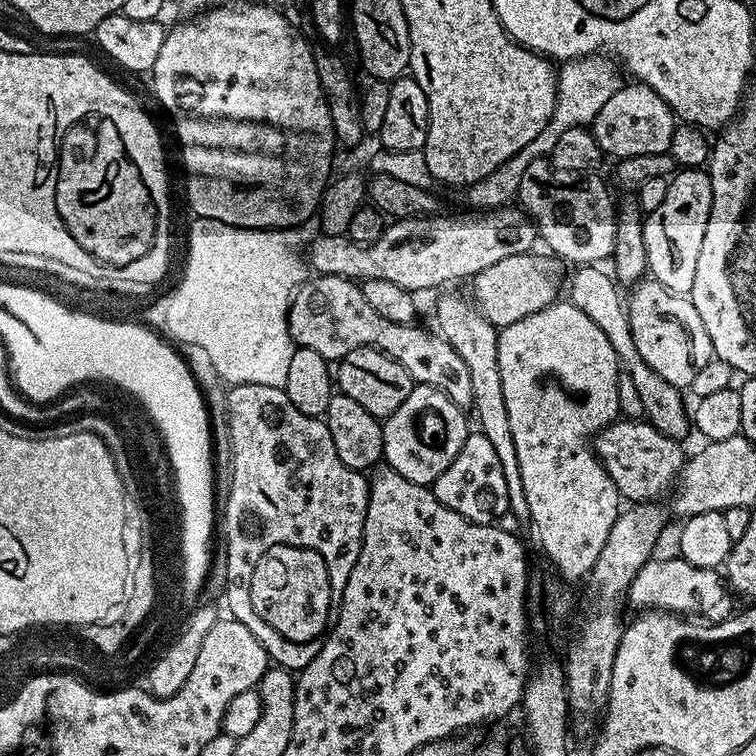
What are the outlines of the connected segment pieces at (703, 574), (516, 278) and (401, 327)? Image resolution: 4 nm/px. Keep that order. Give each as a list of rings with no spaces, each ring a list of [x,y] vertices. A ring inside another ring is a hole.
[[[679,558],[647,560],[638,570],[628,591],[628,604],[636,607],[636,610],[687,614],[692,618],[703,618],[709,624],[717,624],[732,617],[734,614],[732,599],[733,593],[726,587],[717,569],[694,566]]]
[[[532,252],[514,254],[510,258],[502,258],[502,262],[494,262],[482,270],[477,276],[471,277],[471,299],[481,314],[488,319],[496,329],[505,328],[546,306],[557,303],[562,285],[566,280],[565,265],[551,254],[536,256]]]
[[[313,275],[296,290],[288,312],[289,334],[297,348],[314,350],[329,362],[338,362],[350,350],[377,348],[386,353],[416,384],[425,384],[442,390],[450,402],[468,410],[472,407],[474,386],[470,383],[470,370],[466,362],[458,358],[458,350],[450,346],[443,336],[435,331],[418,328],[417,323],[399,324],[382,318],[370,302],[366,302],[363,287],[355,280],[344,276]]]

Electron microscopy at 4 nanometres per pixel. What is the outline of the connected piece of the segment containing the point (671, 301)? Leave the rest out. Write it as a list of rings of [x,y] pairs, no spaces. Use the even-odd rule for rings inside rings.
[[[651,278],[641,280],[631,292],[632,297],[628,296],[626,300],[626,309],[638,353],[646,365],[670,385],[679,390],[691,389],[698,370],[714,358],[710,334],[706,334],[706,326],[702,326],[698,310],[694,310],[688,296],[666,290],[666,286]]]

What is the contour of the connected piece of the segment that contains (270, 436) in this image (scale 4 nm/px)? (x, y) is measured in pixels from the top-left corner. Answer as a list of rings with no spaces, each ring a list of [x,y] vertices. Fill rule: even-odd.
[[[234,384],[227,389],[228,400],[228,418],[229,426],[229,442],[232,444],[230,471],[232,470],[232,486],[228,492],[228,506],[224,512],[222,510],[222,518],[224,514],[224,536],[228,539],[228,552],[224,556],[226,562],[226,574],[228,582],[226,585],[226,593],[228,592],[228,608],[231,619],[242,622],[242,626],[246,626],[246,630],[250,630],[250,634],[254,634],[254,638],[258,638],[258,642],[262,642],[262,646],[268,652],[269,661],[273,665],[289,670],[299,670],[304,668],[310,662],[314,662],[314,658],[320,653],[321,641],[316,640],[295,640],[294,637],[286,630],[278,630],[278,628],[268,628],[264,624],[264,620],[260,620],[260,616],[256,618],[252,614],[250,608],[250,600],[248,594],[244,594],[244,580],[242,580],[242,570],[248,570],[248,566],[256,566],[264,560],[264,556],[276,548],[290,548],[290,550],[302,550],[302,552],[310,552],[310,554],[318,554],[324,560],[324,568],[328,574],[332,574],[332,582],[334,582],[334,610],[340,610],[342,606],[342,598],[346,590],[346,582],[350,578],[350,570],[354,570],[354,562],[358,562],[358,554],[362,550],[362,542],[364,541],[364,523],[366,522],[366,510],[368,509],[368,481],[369,477],[363,471],[346,466],[346,462],[342,462],[342,458],[338,458],[338,450],[334,450],[334,438],[330,438],[330,430],[327,423],[319,416],[307,416],[302,414],[302,410],[298,410],[298,406],[294,406],[294,402],[290,402],[290,398],[284,393],[283,388],[275,388],[268,385],[252,385],[252,384]]]

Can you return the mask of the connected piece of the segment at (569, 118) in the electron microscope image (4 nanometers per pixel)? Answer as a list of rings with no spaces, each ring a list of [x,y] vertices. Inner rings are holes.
[[[600,54],[565,61],[557,71],[554,114],[551,115],[542,134],[538,134],[534,142],[518,150],[518,154],[514,154],[513,158],[508,159],[486,179],[467,187],[466,198],[469,204],[474,206],[473,209],[491,210],[511,203],[520,191],[522,174],[526,166],[530,166],[532,160],[551,154],[558,138],[566,130],[591,125],[599,110],[606,106],[607,99],[612,98],[623,87],[624,76],[619,71],[621,72],[621,69],[614,60]]]

